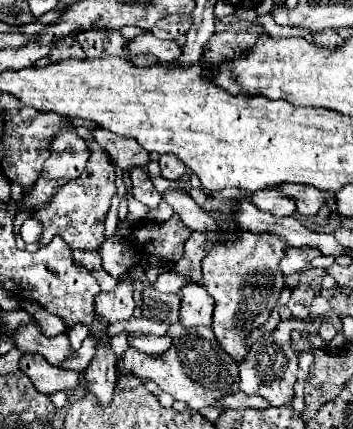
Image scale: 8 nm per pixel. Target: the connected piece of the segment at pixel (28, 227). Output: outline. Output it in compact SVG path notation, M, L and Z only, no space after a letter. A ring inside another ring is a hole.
M38 221L37 228L36 228L36 225L34 226L32 224L27 223L22 225L20 230L20 235L22 239L26 242L26 244L31 244L31 243L34 243L33 236L35 238L35 242L39 241L39 238L42 233L42 229L43 229L43 226L40 223L40 221Z

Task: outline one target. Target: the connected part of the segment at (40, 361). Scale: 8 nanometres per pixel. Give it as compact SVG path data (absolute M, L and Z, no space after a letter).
M25 354L21 358L21 370L33 380L33 386L43 394L75 390L81 382L81 372L51 366L41 354Z

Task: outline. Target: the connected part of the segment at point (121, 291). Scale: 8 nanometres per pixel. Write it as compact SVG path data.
M119 282L115 290L101 292L95 298L95 316L107 324L131 318L133 310L135 310L135 300L131 282Z

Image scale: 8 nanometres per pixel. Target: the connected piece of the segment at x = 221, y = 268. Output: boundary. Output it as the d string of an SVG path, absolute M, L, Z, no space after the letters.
M241 232L239 242L217 242L217 244L213 244L213 248L203 258L203 286L215 300L215 312L213 312L211 328L215 332L217 342L221 344L221 348L239 364L251 352L251 348L245 342L247 334L251 330L261 328L267 322L267 318L271 316L273 308L277 306L279 292L285 284L283 274L279 270L279 258L283 258L285 248L287 248L287 244L281 238L271 238L271 234Z

